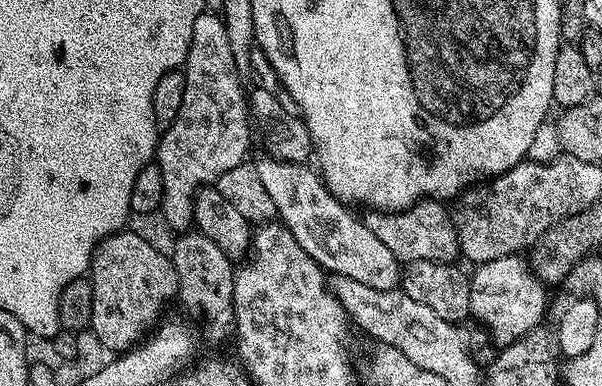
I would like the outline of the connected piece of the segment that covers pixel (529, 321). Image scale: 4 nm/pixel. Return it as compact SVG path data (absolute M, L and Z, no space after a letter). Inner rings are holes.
M514 254L495 258L486 264L476 265L472 269L470 317L480 324L498 346L509 345L523 338L528 332L542 327L547 316L546 285L529 268L524 255Z

